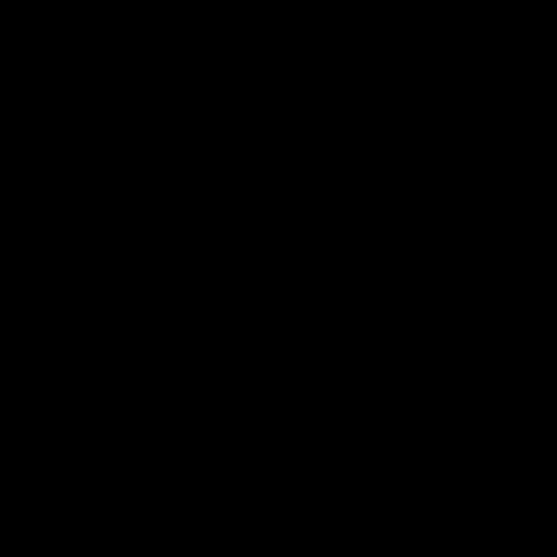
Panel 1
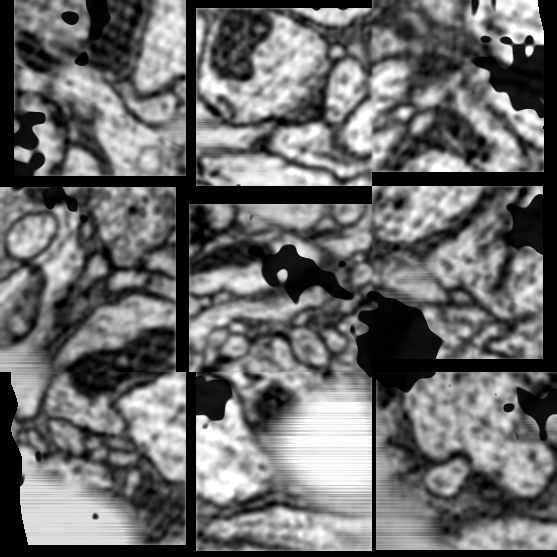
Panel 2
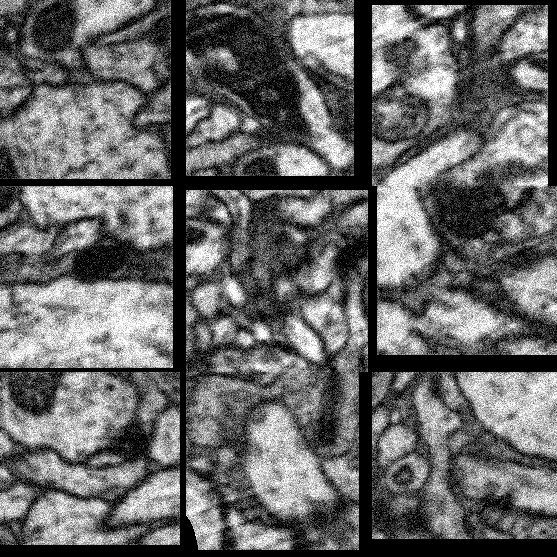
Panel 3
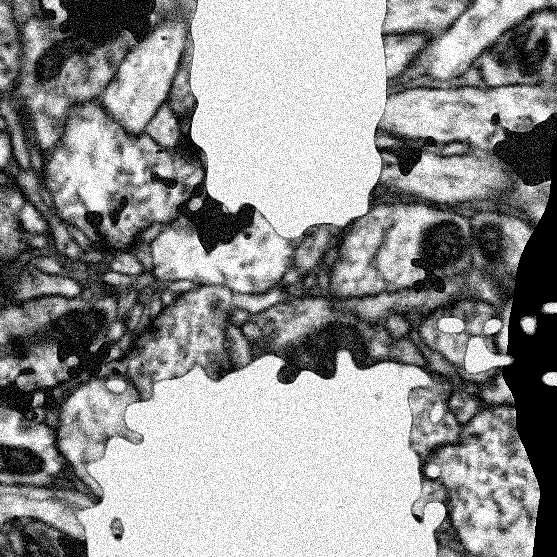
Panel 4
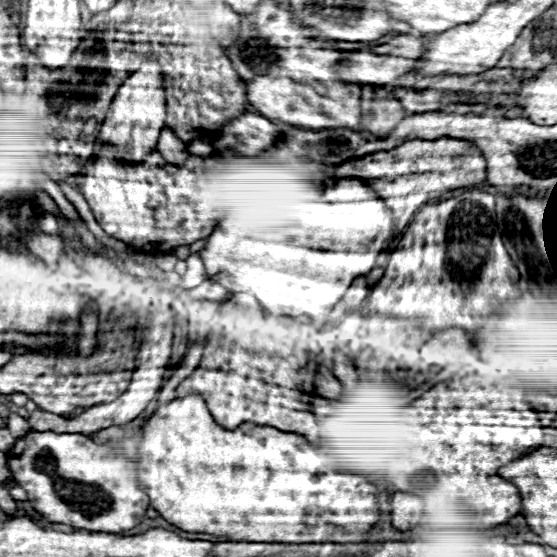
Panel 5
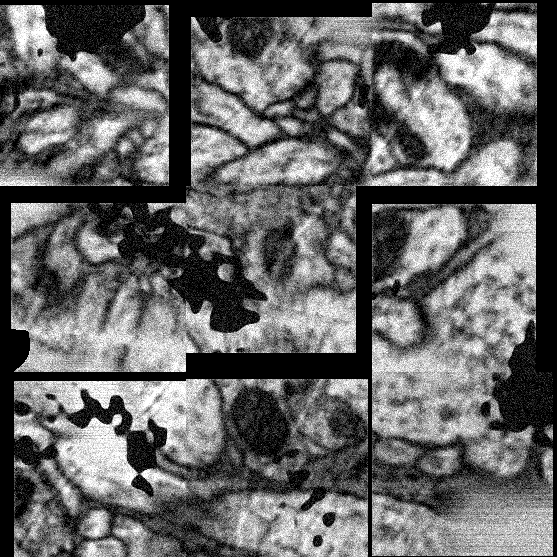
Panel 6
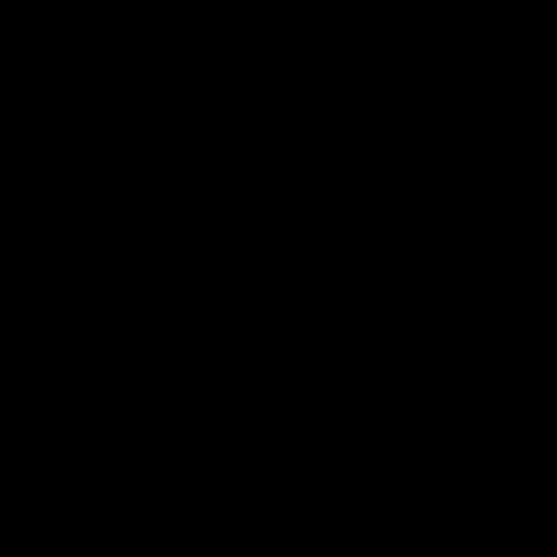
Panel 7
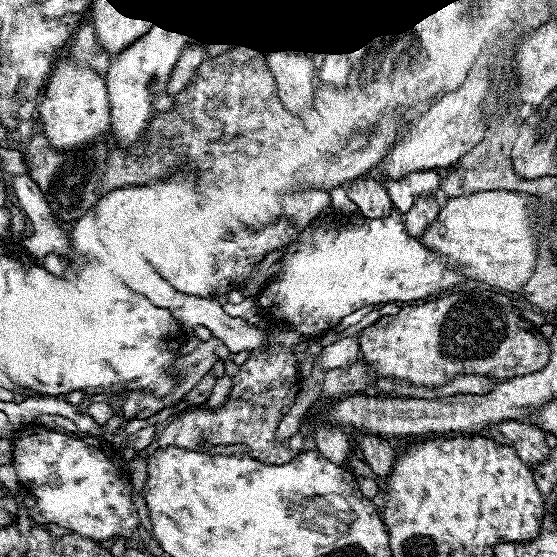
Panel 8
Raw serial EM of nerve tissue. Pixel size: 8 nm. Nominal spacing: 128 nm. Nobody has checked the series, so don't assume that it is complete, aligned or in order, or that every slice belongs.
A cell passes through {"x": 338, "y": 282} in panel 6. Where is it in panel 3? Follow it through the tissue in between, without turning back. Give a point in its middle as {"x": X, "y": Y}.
{"x": 79, "y": 76}

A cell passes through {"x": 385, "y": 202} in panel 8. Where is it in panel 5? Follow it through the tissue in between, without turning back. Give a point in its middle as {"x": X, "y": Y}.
{"x": 242, "y": 138}

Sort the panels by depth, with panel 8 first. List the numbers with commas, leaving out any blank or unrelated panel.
8, 5, 4, 2, 3, 6

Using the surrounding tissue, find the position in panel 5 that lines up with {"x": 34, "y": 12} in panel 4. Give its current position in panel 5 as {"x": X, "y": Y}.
{"x": 32, "y": 34}

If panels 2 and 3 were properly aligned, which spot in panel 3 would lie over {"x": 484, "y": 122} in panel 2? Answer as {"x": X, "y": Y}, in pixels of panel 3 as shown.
{"x": 330, "y": 133}

